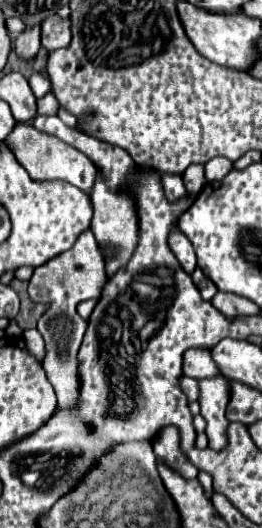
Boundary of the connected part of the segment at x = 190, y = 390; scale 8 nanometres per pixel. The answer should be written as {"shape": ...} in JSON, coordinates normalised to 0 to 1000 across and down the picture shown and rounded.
{"shape":[[[691,714],[687,733],[710,746],[721,761],[756,759],[760,756],[760,733],[744,718],[721,718],[721,714]]]}

